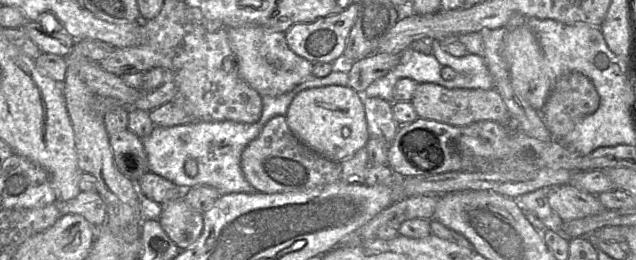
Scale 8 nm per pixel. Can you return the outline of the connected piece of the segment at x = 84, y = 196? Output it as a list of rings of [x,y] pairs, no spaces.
[[[81,191],[69,201],[57,200],[54,203],[61,214],[78,214],[83,216],[95,228],[106,224],[106,204],[97,191]]]

